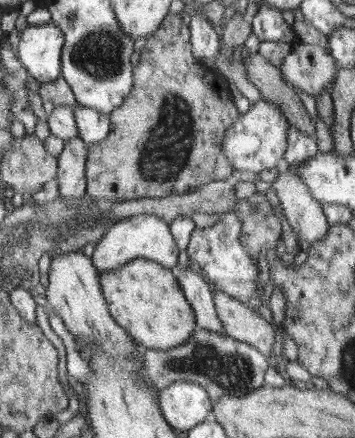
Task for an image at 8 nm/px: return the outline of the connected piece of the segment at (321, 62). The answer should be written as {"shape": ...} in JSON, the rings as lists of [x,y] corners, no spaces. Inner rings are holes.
{"shape":[[[300,43],[279,66],[288,84],[316,98],[335,78],[337,67],[332,58],[320,46]]]}

